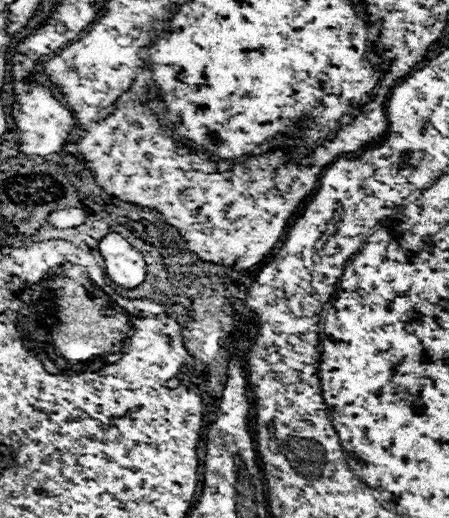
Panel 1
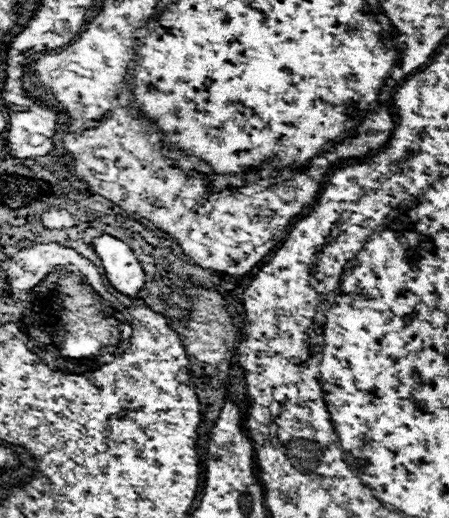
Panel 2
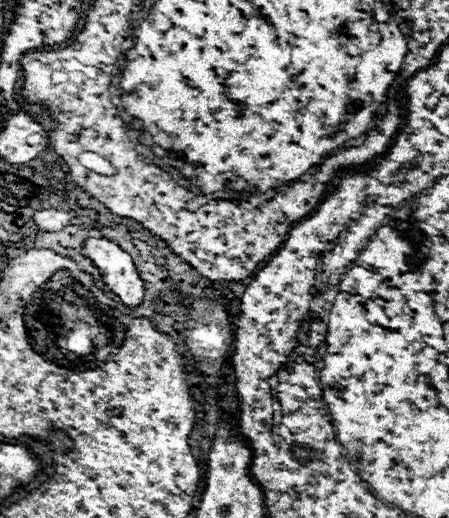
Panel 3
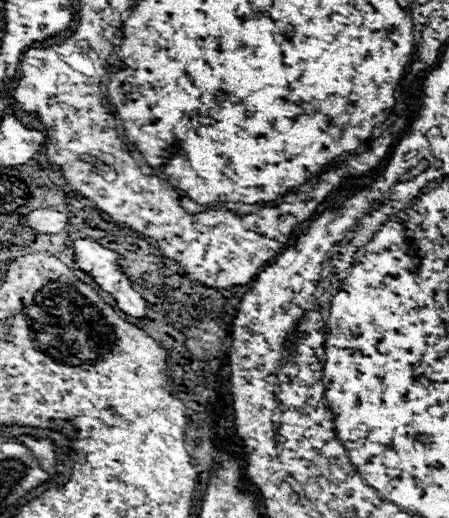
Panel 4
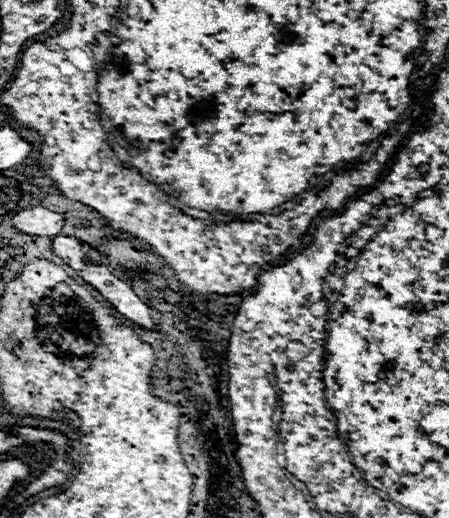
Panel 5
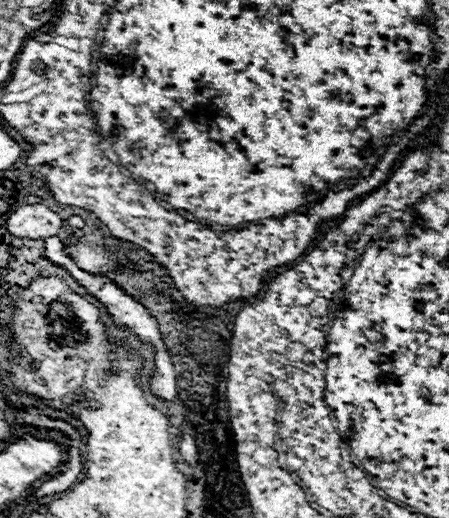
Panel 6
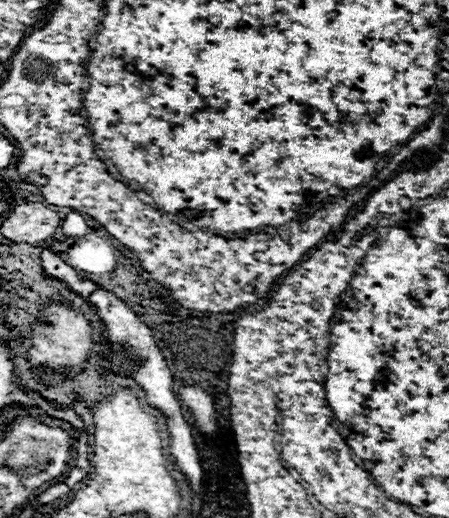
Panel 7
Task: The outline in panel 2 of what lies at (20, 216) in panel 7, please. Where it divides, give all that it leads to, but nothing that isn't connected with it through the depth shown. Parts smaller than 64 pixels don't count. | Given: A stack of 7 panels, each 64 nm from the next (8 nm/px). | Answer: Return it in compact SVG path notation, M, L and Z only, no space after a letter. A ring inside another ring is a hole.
M50 210L50 212L44 212L42 214L42 224L46 228L62 230L62 228L76 226L76 218L70 212L66 212L66 210Z

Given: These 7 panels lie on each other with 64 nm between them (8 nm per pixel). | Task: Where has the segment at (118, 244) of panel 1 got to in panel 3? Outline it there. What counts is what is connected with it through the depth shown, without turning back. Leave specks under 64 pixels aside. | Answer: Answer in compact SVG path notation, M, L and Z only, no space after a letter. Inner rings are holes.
M88 238L84 254L94 260L108 290L118 294L130 308L138 306L144 296L144 282L132 262L132 256L108 238Z

